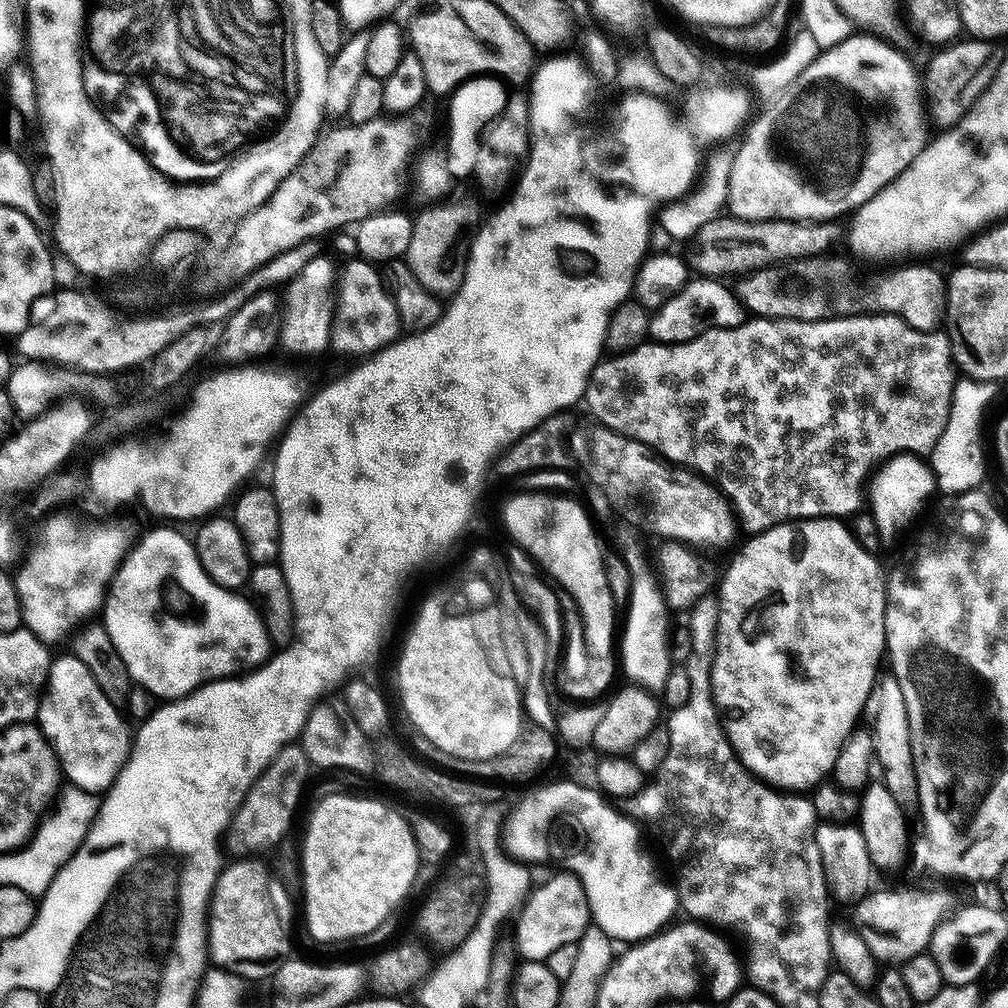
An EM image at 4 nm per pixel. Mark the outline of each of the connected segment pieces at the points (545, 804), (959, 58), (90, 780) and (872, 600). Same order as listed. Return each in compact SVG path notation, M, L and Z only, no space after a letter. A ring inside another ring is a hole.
M555 782L545 783L540 786L540 796L536 796L536 800L528 797L528 804L524 804L520 812L512 812L516 815L516 820L508 820L512 823L512 828L502 828L502 844L507 855L514 860L527 862L529 865L544 864L547 860L553 860L554 863L560 864L556 866L578 877L586 890L588 910L595 927L611 936L613 941L647 940L649 936L655 936L661 931L673 919L671 916L678 912L676 890L669 881L667 884L656 877L656 864L644 853L644 848L640 845L641 829L637 821L615 812L607 803L611 804L595 787L584 788L584 784L580 782L573 788L559 788ZM556 808L564 811L564 832L548 832L548 820L556 820L552 817L552 812L556 812Z
M960 38L933 51L936 53L933 54L928 69L923 69L922 84L926 89L927 111L935 123L937 120L941 124L941 129L953 128L988 89L988 83L995 78L996 71L1000 69L1000 61L1006 56L1000 46L995 40Z
M71 654L57 655L53 659L48 671L47 685L40 697L38 727L51 745L56 759L60 761L63 775L69 785L93 794L100 794L116 783L118 774L128 761L130 751L129 721L125 719L122 712L122 717L120 717L120 712L121 709L113 704L110 698L106 698L106 694L102 694L98 682L94 682L94 674L90 674L90 670L86 670L86 666L82 662L78 662L76 656Z
M821 518L818 520L802 520L799 522L789 522L779 524L773 528L768 528L764 532L755 533L740 548L740 553L728 564L728 569L724 572L724 581L718 584L718 599L720 602L720 621L716 627L716 656L712 660L712 699L716 702L716 707L726 717L723 721L724 731L728 734L728 741L732 743L732 748L736 751L736 757L744 763L744 767L753 774L758 774L759 779L769 786L775 786L780 790L811 790L821 783L831 773L834 762L846 742L846 738L852 733L853 728L857 727L860 711L864 708L864 703L869 703L870 697L874 692L874 685L878 679L876 667L886 656L886 641L884 639L884 619L888 609L888 597L886 595L886 572L880 569L880 564L876 561L877 557L871 552L862 550L858 542L853 538L849 525L836 518Z

